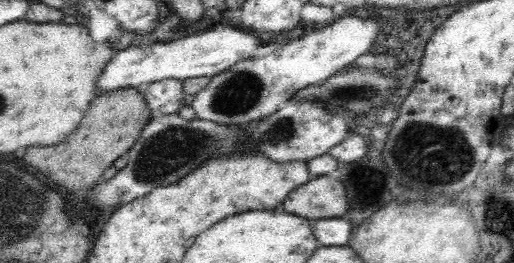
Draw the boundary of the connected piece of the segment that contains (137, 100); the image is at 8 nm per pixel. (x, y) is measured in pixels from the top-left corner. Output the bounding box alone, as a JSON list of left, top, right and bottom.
[23,88,153,191]

